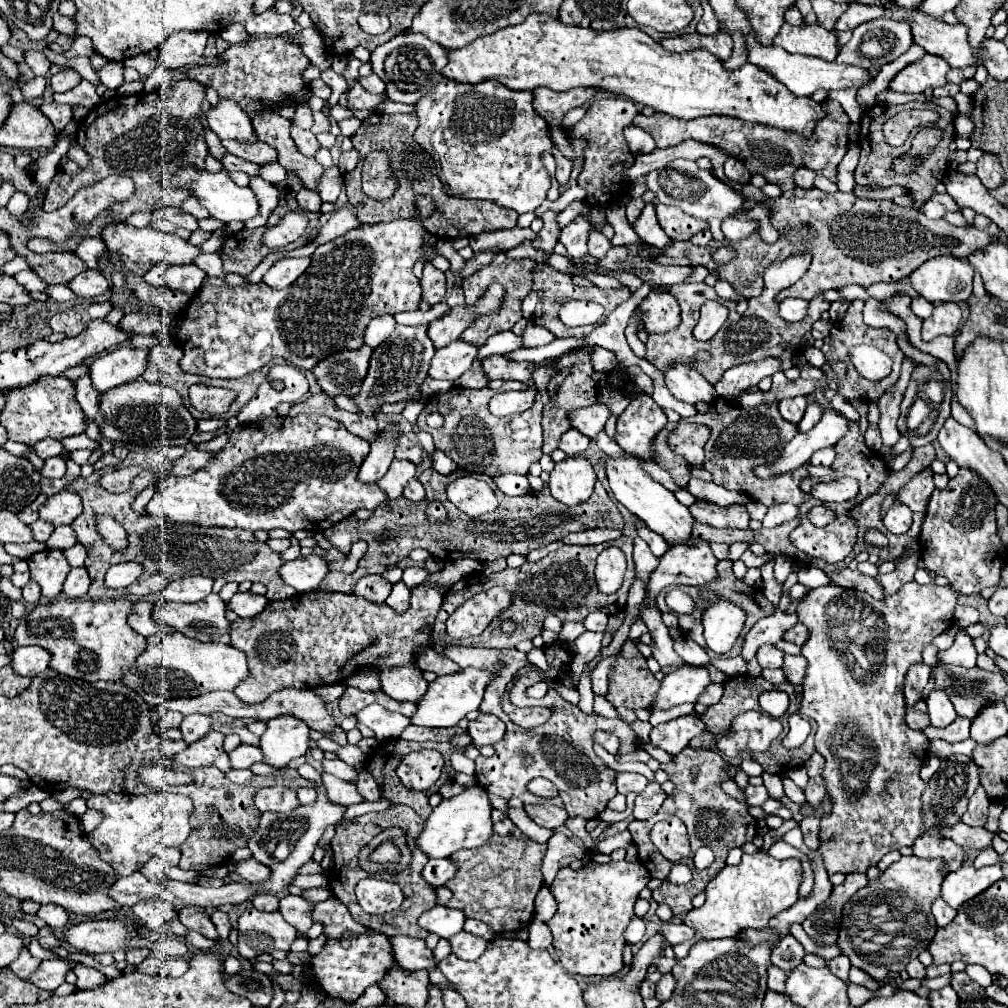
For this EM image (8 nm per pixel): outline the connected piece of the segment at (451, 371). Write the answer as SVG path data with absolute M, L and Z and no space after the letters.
M455 340L449 346L435 352L435 356L431 360L429 376L455 382L465 370L471 368L477 354L479 354L479 344Z

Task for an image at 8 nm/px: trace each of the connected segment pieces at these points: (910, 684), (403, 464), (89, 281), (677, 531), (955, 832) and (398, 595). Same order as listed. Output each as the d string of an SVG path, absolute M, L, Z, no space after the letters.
M913 664L905 676L905 702L907 706L915 706L923 700L923 688L931 678L931 668L927 664Z
M393 460L387 474L379 478L379 488L385 492L387 500L399 500L403 498L403 488L409 484L411 478L415 478L417 466L409 460Z
M85 270L83 274L75 276L75 280L69 282L69 288L75 294L83 296L83 298L95 298L95 296L101 296L101 294L109 292L111 284L109 284L109 280L101 272Z
M607 456L605 460L605 470L607 470L607 478L609 478L609 486L615 494L615 498L633 514L637 514L653 532L661 534L667 544L697 544L697 540L693 538L693 514L689 512L687 506L683 506L673 492L669 492L665 486L661 486L659 482L655 482L653 478L649 478L641 466L637 458L629 458L629 456L621 456L621 458L613 458Z
M963 822L955 824L953 828L945 828L943 832L947 832L947 836L951 836L955 840L955 844L959 844L965 850L983 850L983 848L989 848L993 844L995 834L997 834L997 832L989 832L985 828L967 826Z
M397 582L397 584L393 584L393 590L391 590L391 594L389 594L389 598L385 600L391 608L395 608L395 610L399 610L399 612L403 612L403 610L407 610L407 604L409 604L409 594L411 590L403 584L403 582Z

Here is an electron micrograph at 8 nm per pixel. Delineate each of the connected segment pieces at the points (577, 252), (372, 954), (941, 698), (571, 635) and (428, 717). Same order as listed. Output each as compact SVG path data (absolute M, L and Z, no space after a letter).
M577 216L571 224L561 230L559 242L565 244L571 258L583 258L587 254L587 240L589 240L591 224L585 216Z
M371 930L359 936L341 936L341 938L327 938L323 950L313 956L313 984L327 990L329 996L341 998L341 1000L357 1000L363 990L371 984L379 984L385 974L397 966L393 946L389 942L389 936Z
M933 688L931 690L931 694L927 696L927 708L929 708L931 724L939 726L939 728L949 726L957 718L957 712L955 712L945 688Z
M567 622L567 624L563 624L563 630L561 630L559 638L561 638L561 640L575 640L575 638L579 638L583 632L585 632L585 626L583 626L583 624Z
M465 668L459 670L455 674L449 676L439 676L437 680L433 680L427 688L427 696L417 704L417 712L413 714L413 724L417 726L431 726L431 728L449 728L449 726L457 726L457 722L461 718L467 716L467 712L477 710L485 688L489 682L493 682L497 678L495 670L489 668Z

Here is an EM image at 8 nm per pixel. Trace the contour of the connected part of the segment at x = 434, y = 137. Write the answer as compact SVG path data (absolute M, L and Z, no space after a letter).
M443 80L435 92L423 96L415 104L419 116L419 128L415 130L415 140L423 146L437 166L437 176L451 196L473 198L473 200L493 200L499 206L513 208L519 214L533 212L547 198L549 174L541 164L541 154L545 150L555 152L549 138L547 122L537 116L531 104L531 92L511 92L499 80L487 80L481 84L455 84L453 80Z

